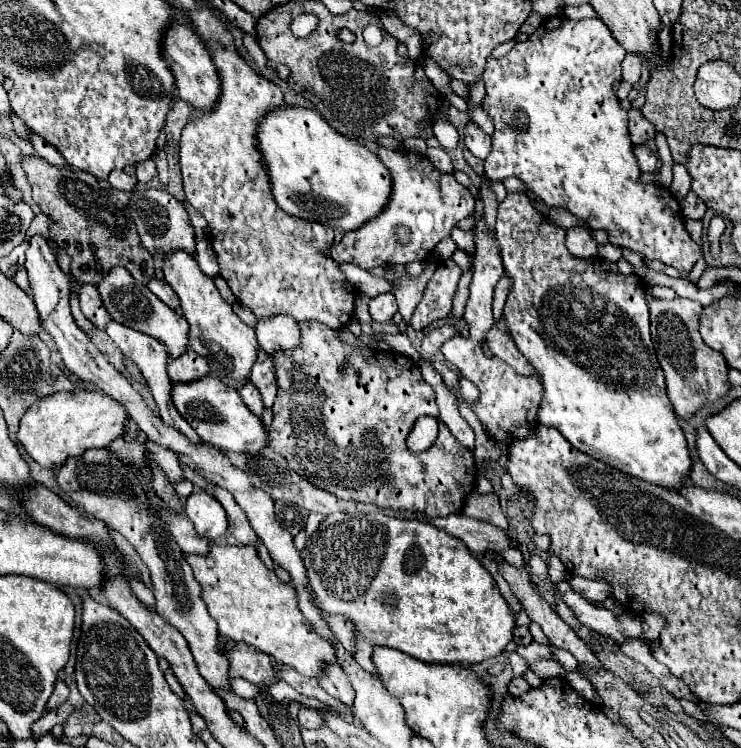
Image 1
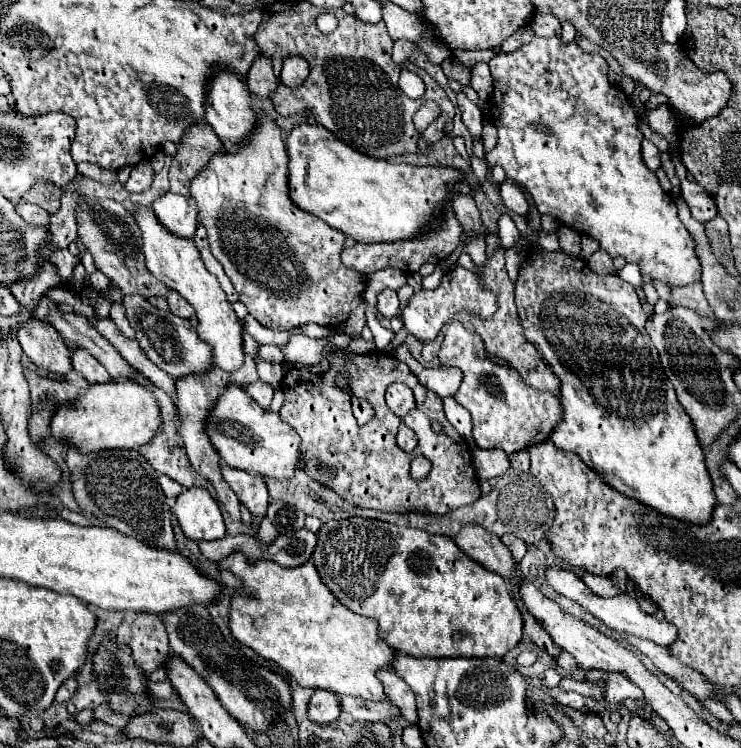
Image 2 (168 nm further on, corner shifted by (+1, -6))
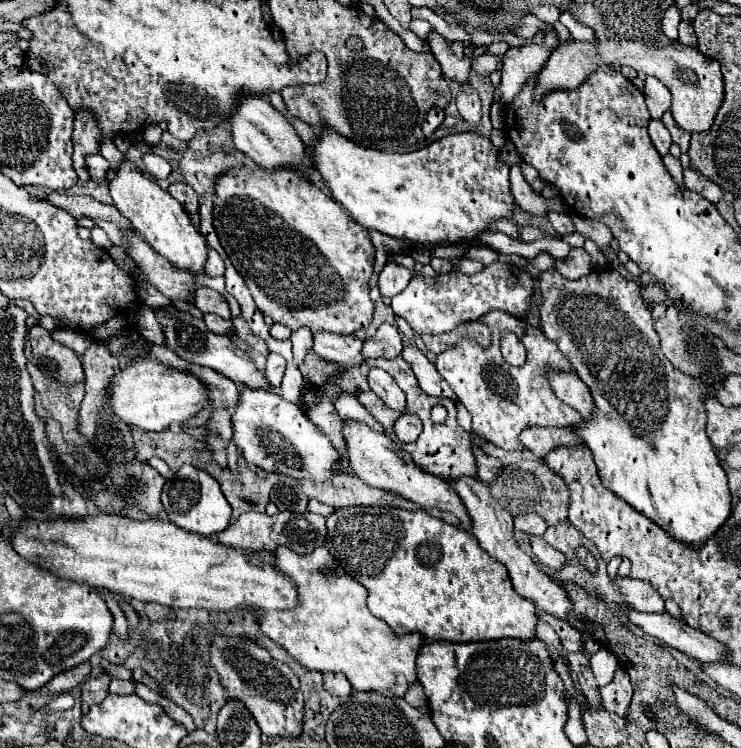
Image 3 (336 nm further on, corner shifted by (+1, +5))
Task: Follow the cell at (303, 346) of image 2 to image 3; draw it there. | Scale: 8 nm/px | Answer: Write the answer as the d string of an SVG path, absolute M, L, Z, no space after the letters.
M317 332L313 334L313 352L317 352L323 360L359 366L363 340L355 334L335 334L335 332Z

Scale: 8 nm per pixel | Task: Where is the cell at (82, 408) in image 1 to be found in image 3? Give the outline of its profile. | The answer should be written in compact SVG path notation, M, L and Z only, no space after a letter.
M133 360L119 370L107 388L105 406L127 426L137 426L149 432L161 432L171 426L183 424L189 416L197 414L207 402L205 386L191 374L177 372L153 360Z

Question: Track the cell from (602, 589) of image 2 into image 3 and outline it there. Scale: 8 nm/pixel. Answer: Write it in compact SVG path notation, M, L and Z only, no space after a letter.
M615 578L619 592L625 596L625 600L633 606L639 608L641 612L663 612L663 598L655 588L645 582L645 580L635 580L635 578Z

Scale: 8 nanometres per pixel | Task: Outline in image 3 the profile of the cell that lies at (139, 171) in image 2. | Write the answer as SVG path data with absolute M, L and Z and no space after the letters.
M145 154L143 164L145 164L145 170L151 178L167 178L171 172L171 166L167 164L167 160L157 154Z

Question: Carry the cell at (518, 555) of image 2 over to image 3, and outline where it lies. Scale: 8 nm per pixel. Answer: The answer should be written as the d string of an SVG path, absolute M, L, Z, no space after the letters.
M531 512L531 514L521 514L519 518L515 518L515 530L531 534L531 536L543 536L543 532L547 530L547 524L543 524L541 516L535 516L535 512Z

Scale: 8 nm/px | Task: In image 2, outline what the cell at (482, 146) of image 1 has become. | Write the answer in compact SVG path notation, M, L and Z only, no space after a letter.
M463 91L457 93L457 107L459 107L461 115L463 115L463 123L467 125L469 133L473 137L479 137L481 129L483 129L483 113L481 113L481 109Z

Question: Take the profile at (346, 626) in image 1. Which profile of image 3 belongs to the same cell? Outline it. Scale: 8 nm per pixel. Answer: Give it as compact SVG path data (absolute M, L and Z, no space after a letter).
M279 546L275 552L275 568L289 576L295 582L299 604L291 610L257 610L257 624L265 636L269 636L275 644L285 648L303 668L317 672L341 672L349 680L349 684L359 690L375 690L375 692L391 692L395 696L403 696L417 680L415 676L415 658L417 650L423 644L423 638L417 634L397 636L383 620L375 618L365 604L365 588L351 580L333 560L325 546L313 550L311 554L295 554L285 546Z

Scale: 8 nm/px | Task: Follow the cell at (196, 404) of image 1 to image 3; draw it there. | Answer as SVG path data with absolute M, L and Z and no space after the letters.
M243 386L239 392L239 402L231 414L233 442L249 466L257 466L265 472L287 474L295 480L315 480L323 482L331 476L333 464L337 462L337 452L309 420L305 420L299 404L287 402L285 398L267 392L263 388L251 390Z

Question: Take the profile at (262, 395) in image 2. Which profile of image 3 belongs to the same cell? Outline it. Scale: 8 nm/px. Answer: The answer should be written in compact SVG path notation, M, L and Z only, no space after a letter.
M269 354L267 356L267 366L265 366L263 374L265 374L265 378L267 378L267 382L269 382L269 386L271 386L273 392L281 384L281 378L285 374L285 366L287 366L287 362L285 362L283 356L279 356L279 354Z

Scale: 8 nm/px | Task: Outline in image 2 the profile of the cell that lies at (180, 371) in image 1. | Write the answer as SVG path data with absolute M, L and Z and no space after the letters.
M215 367L215 369L211 369L209 373L203 373L203 375L189 375L189 377L183 377L183 379L175 381L177 409L179 409L179 415L181 415L179 435L183 437L183 443L185 443L185 449L187 449L187 457L189 457L189 463L193 465L193 469L199 475L203 475L205 479L211 481L211 485L215 487L217 497L223 503L225 511L231 517L239 519L241 517L241 513L239 513L239 499L231 491L231 487L227 485L227 481L223 479L219 453L215 451L215 447L211 447L211 439L207 439L207 431L203 431L207 415L211 413L211 407L215 407L215 399L219 399L219 395L223 395L223 387L225 385L229 385L229 373L223 371L223 369L219 369L219 367Z

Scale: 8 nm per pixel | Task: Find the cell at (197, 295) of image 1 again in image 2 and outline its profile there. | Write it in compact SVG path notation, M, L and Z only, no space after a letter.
M135 205L133 211L135 223L141 229L141 239L143 239L143 255L145 255L145 265L147 269L167 287L183 295L197 311L199 317L199 327L197 333L199 337L213 347L213 361L217 367L221 367L227 373L233 373L243 365L243 339L241 339L241 323L233 311L233 305L227 301L225 291L221 289L219 281L215 275L211 275L201 259L201 253L195 245L193 239L183 239L177 235L171 235L159 221L155 219L155 211L147 205Z

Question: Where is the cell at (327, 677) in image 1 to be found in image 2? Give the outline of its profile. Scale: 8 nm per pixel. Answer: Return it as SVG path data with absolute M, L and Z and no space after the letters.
M339 697L341 709L359 723L389 723L393 717L401 717L399 707L391 701L365 701L359 697Z

